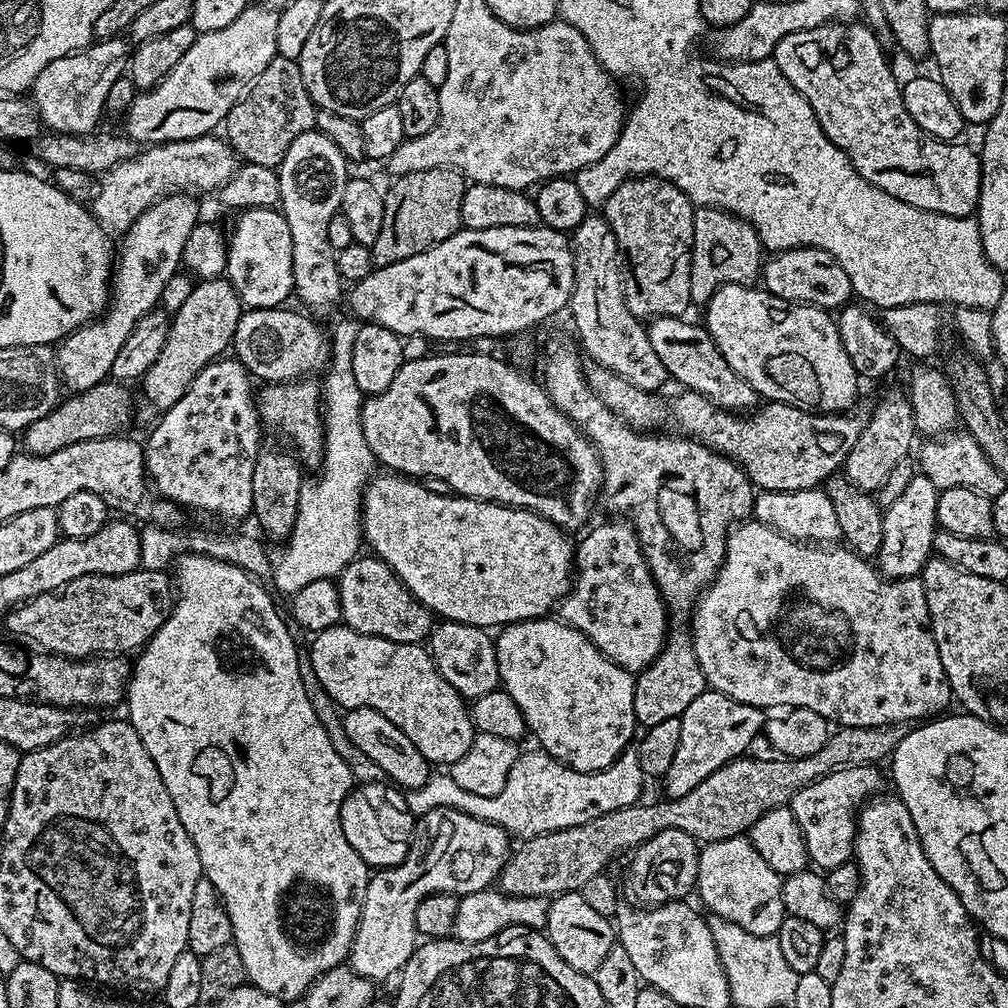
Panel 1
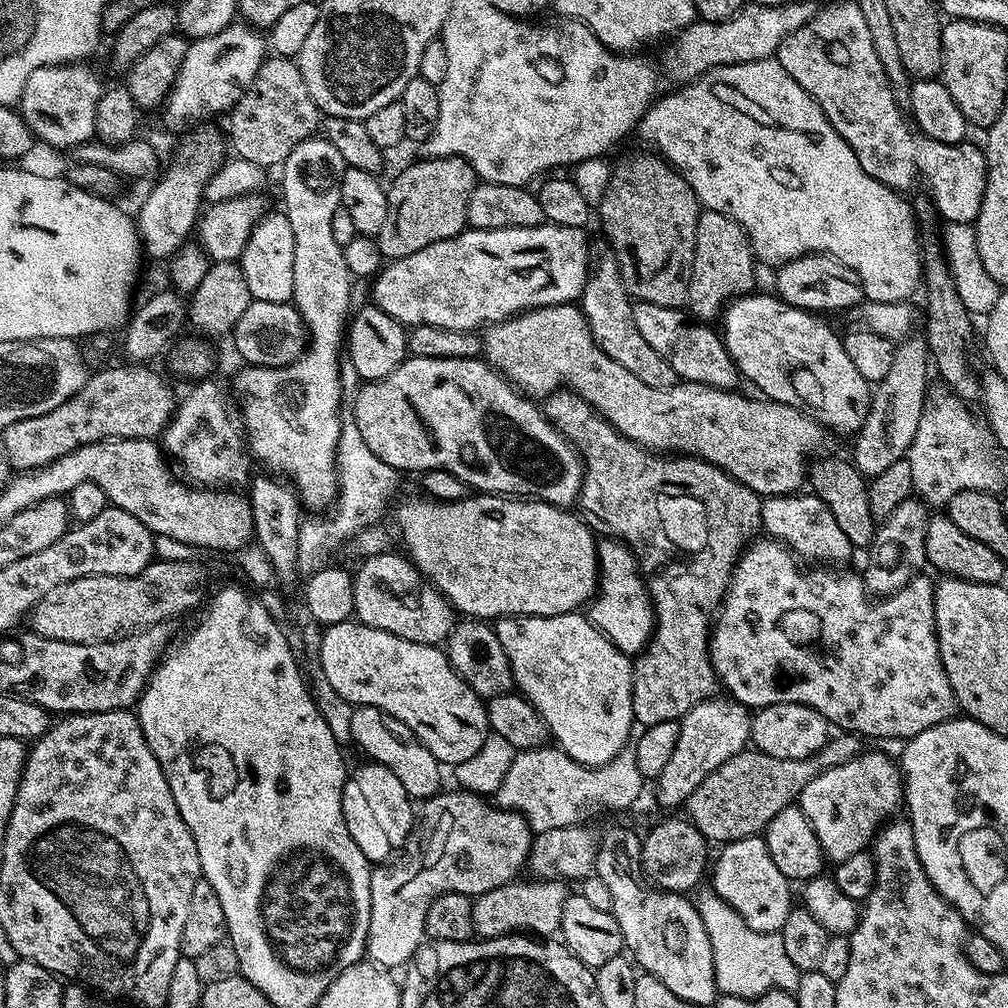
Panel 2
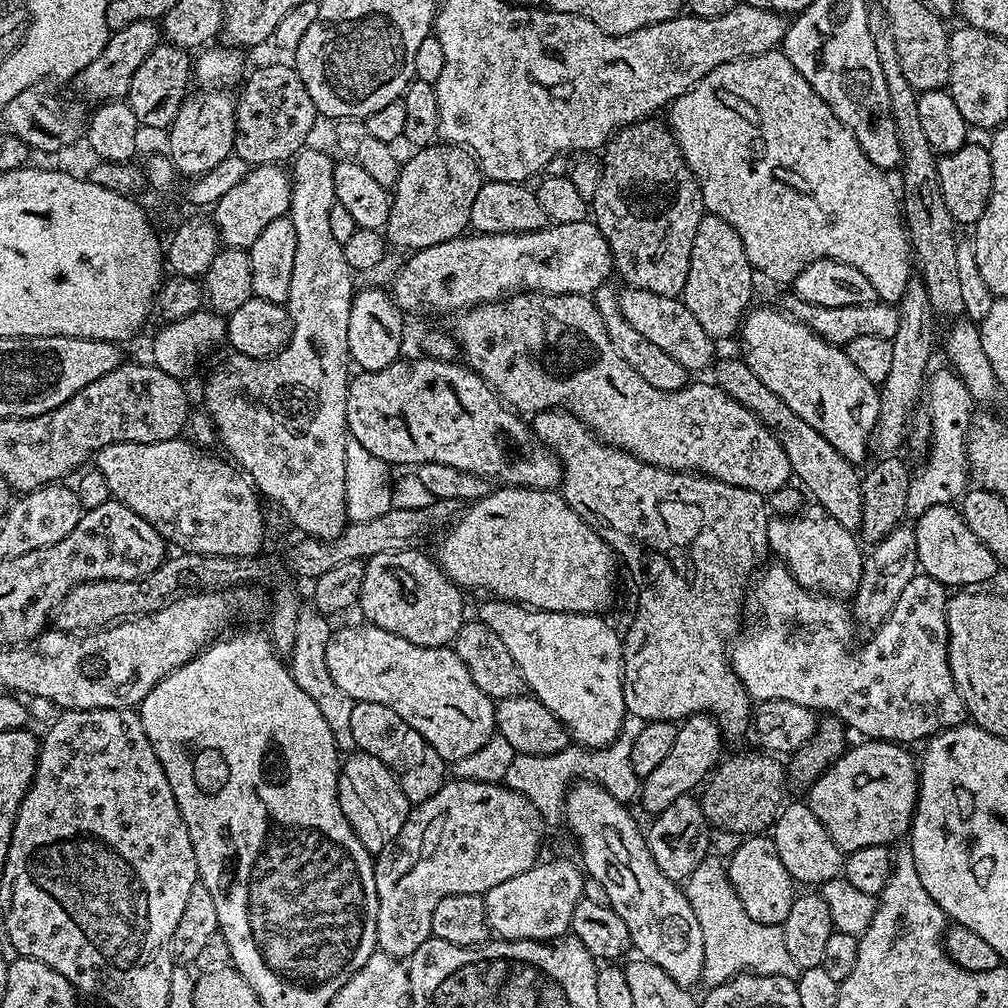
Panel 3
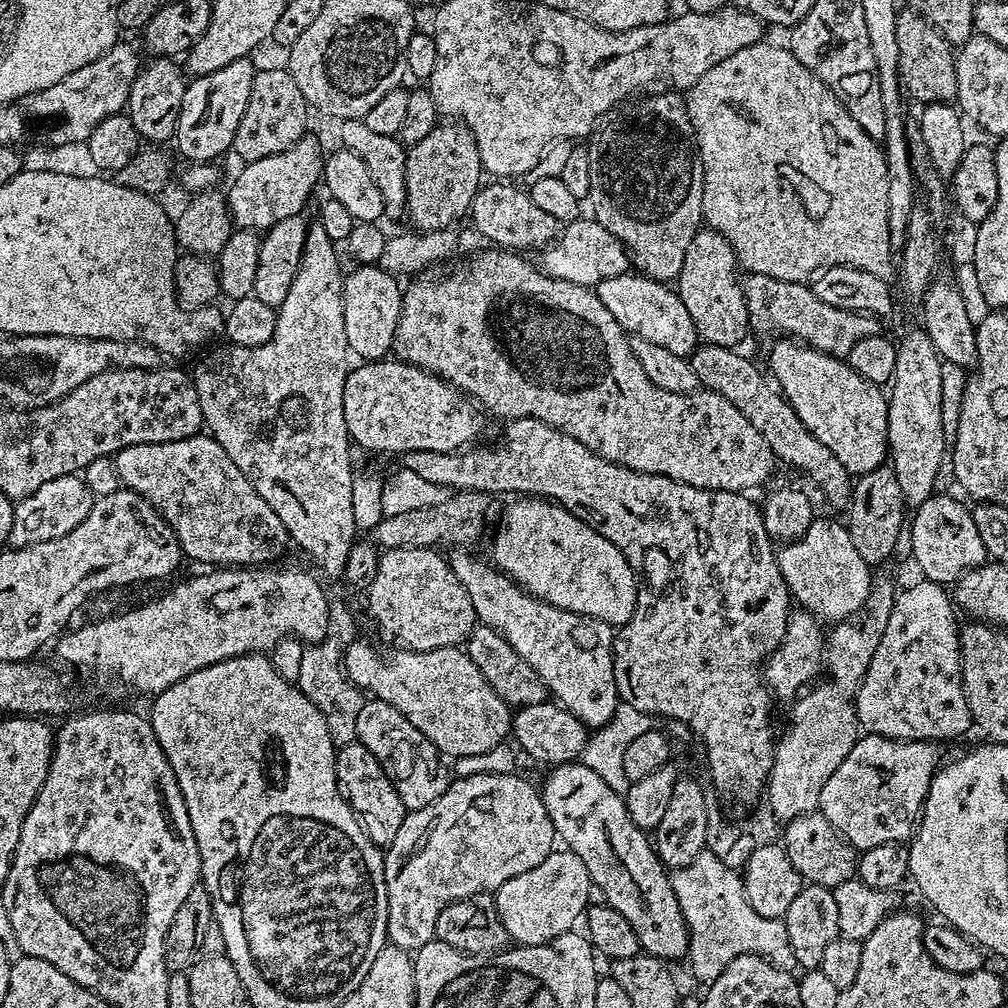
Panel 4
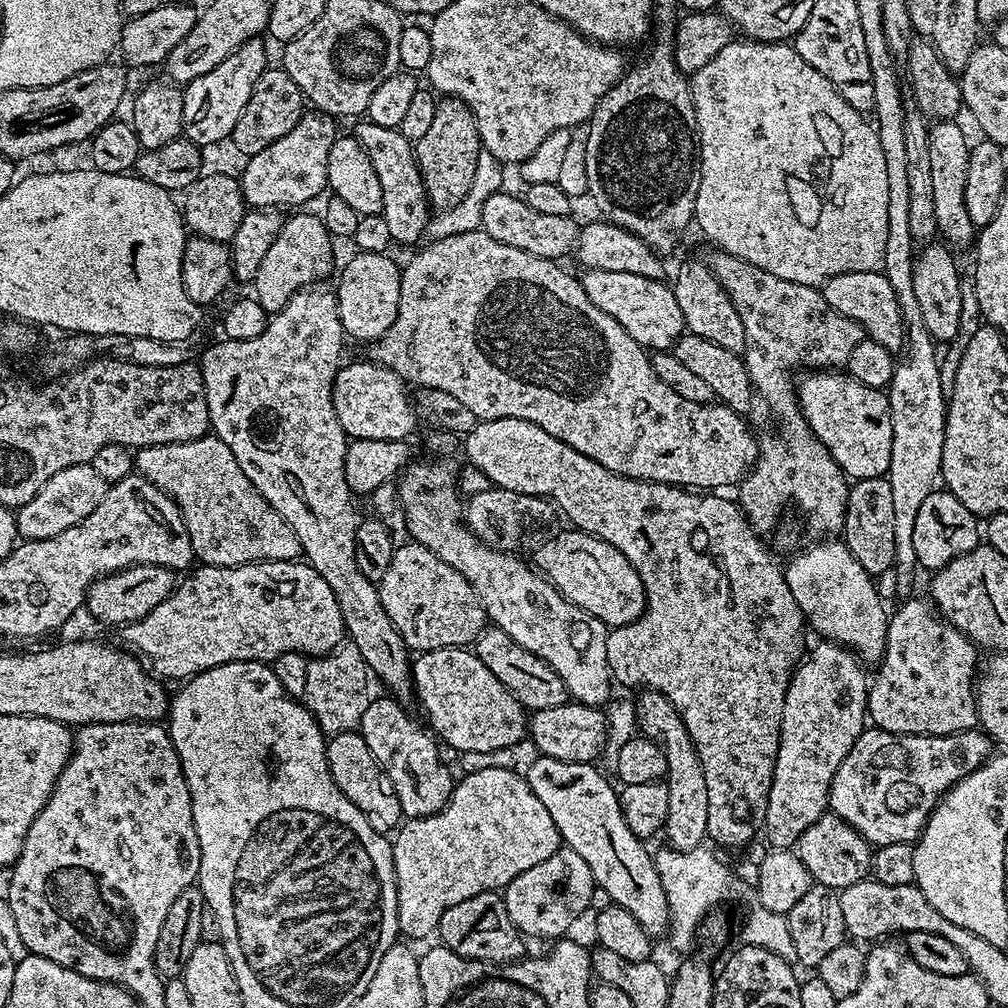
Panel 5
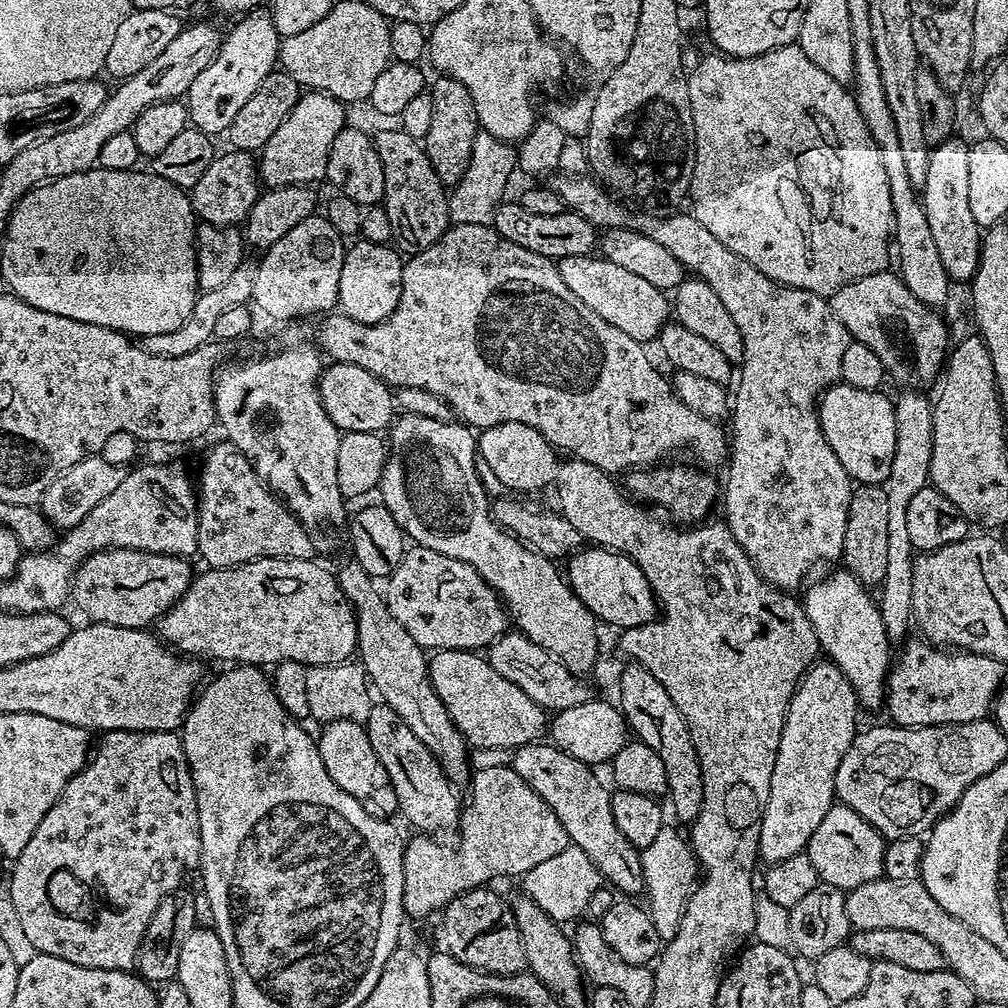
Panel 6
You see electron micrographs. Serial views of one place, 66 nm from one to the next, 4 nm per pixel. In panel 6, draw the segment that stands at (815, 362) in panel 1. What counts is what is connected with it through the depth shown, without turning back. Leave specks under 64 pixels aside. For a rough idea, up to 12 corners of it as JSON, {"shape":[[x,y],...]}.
{"shape":[[837,382],[820,424],[857,485],[883,485],[896,450],[896,405]]}

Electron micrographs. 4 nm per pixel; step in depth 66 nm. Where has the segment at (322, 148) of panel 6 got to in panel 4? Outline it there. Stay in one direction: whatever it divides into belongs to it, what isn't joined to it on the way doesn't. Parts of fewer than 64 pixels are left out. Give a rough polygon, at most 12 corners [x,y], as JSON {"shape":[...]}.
{"shape":[[305,134],[247,161],[227,189],[237,229],[301,215],[325,157]]}

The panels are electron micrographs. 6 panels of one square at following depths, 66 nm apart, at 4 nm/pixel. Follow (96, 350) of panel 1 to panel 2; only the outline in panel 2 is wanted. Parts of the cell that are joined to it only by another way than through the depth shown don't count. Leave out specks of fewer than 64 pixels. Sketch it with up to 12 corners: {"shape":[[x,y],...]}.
{"shape":[[216,128],[179,137],[176,161],[135,213],[143,255],[171,260],[223,166]]}

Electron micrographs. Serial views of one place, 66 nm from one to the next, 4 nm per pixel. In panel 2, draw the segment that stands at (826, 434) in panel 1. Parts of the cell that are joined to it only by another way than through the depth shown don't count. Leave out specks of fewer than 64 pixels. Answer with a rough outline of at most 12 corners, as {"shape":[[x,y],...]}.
{"shape":[[575,303],[487,325],[521,393],[567,386],[627,440],[761,498],[805,483],[825,429],[736,390],[651,388]]}

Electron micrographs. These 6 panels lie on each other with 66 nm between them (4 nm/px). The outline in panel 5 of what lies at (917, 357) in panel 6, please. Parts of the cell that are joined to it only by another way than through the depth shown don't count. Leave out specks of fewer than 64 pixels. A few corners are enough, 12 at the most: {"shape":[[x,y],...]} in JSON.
{"shape":[[883,271],[822,285],[826,302],[899,353],[904,315]]}

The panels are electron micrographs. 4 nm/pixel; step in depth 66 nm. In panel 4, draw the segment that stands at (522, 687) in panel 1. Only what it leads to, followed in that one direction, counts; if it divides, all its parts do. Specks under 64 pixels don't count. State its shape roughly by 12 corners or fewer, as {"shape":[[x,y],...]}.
{"shape":[[450,563],[477,621],[589,729],[618,703],[613,625],[538,600],[499,568]]}

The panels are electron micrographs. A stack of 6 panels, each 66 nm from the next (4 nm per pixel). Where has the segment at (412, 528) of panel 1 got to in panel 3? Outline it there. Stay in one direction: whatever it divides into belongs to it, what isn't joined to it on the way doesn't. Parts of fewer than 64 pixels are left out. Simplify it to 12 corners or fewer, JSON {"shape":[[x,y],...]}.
{"shape":[[500,486],[434,559],[461,590],[600,614],[617,557],[559,491]]}

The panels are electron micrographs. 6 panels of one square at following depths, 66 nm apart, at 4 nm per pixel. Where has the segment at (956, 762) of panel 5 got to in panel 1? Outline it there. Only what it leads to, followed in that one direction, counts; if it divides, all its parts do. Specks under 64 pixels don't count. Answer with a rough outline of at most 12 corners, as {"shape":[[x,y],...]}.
{"shape":[[870,764],[794,794],[817,869],[853,859],[858,813],[884,784]]}

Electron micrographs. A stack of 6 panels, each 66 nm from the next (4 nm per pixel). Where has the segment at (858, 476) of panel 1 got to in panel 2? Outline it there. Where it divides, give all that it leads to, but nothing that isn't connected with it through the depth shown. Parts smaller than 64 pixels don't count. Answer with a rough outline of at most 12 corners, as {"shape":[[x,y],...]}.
{"shape":[[928,341],[895,345],[852,463],[865,478],[907,457],[930,376]]}

